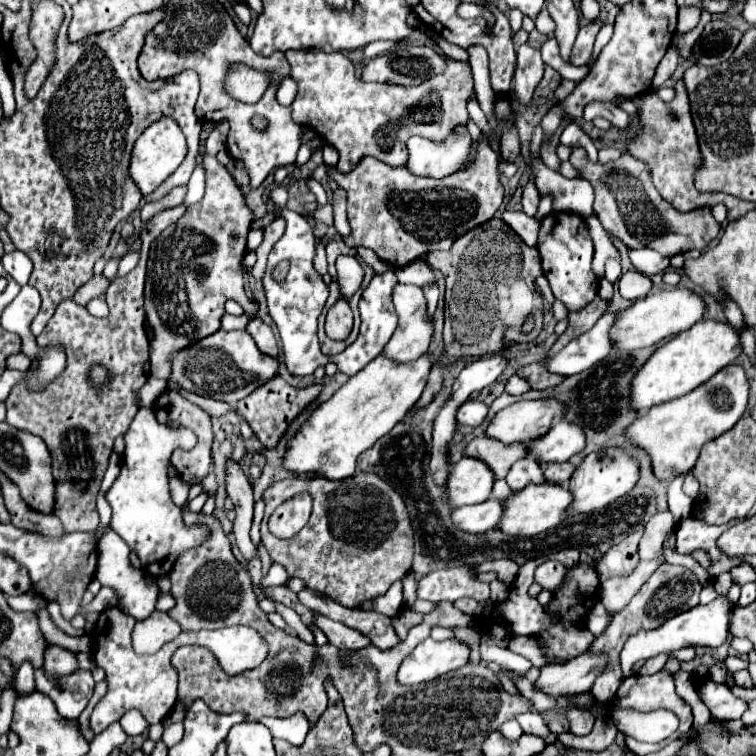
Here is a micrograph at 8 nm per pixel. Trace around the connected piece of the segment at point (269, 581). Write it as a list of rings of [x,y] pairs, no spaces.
[[[270,567],[268,575],[264,577],[264,585],[284,585],[290,579],[290,575],[286,573],[284,567]]]

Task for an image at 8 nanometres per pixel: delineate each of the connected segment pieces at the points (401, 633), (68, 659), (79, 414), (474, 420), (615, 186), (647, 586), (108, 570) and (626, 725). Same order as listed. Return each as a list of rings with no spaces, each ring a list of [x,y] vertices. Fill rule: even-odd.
[[[412,609],[398,611],[398,615],[392,617],[392,625],[394,625],[394,631],[396,631],[398,639],[404,641],[406,635],[408,635],[408,629],[418,625],[420,621],[422,621],[422,613],[418,613],[418,611],[412,611]]]
[[[48,645],[46,657],[44,657],[44,671],[48,679],[58,681],[66,675],[72,675],[72,671],[78,671],[78,669],[80,669],[78,659],[70,651],[58,645]]]
[[[178,205],[174,209],[160,211],[142,225],[138,235],[142,241],[140,261],[128,275],[110,283],[110,315],[106,319],[96,319],[86,311],[86,307],[78,307],[70,299],[58,305],[54,317],[38,335],[38,345],[62,347],[68,357],[66,369],[58,379],[54,379],[54,383],[46,383],[46,387],[38,391],[30,391],[28,379],[22,379],[22,383],[18,383],[6,399],[6,421],[16,429],[42,437],[50,449],[52,475],[56,483],[56,503],[52,515],[62,521],[64,531],[94,531],[100,525],[96,495],[108,469],[112,445],[116,437],[126,435],[138,411],[138,391],[150,375],[150,339],[144,329],[146,311],[142,309],[148,249],[168,225],[176,223],[186,213],[186,209],[186,205]],[[94,363],[102,363],[112,371],[112,383],[104,393],[94,393],[86,385],[86,369]]]
[[[472,399],[472,401],[468,401],[468,403],[464,403],[464,405],[460,407],[460,411],[458,411],[456,419],[458,419],[458,423],[460,423],[460,425],[478,427],[478,425],[482,425],[482,423],[486,421],[488,411],[490,411],[490,407],[488,407],[486,403]]]
[[[572,147],[570,163],[588,179],[594,187],[594,215],[600,219],[602,227],[618,237],[630,249],[648,247],[664,257],[674,257],[690,249],[702,251],[720,233],[720,223],[710,213],[710,207],[698,207],[688,213],[678,213],[670,203],[666,203],[656,187],[652,185],[648,167],[632,155],[622,155],[618,161],[608,165],[592,165],[586,161],[586,151],[582,147]]]
[[[660,565],[652,577],[642,585],[642,589],[636,593],[636,597],[630,601],[630,605],[626,609],[622,609],[620,613],[616,613],[606,629],[606,633],[602,637],[598,637],[590,649],[592,651],[606,651],[608,657],[610,657],[610,663],[608,663],[608,669],[600,675],[600,693],[594,693],[596,701],[598,703],[608,703],[614,699],[620,683],[622,683],[622,671],[620,671],[620,649],[624,645],[624,641],[630,637],[630,635],[636,635],[636,631],[652,631],[654,627],[660,627],[666,619],[682,613],[682,611],[688,611],[692,607],[698,605],[698,595],[700,595],[700,589],[702,585],[698,583],[696,575],[690,571],[690,569],[684,569],[684,567],[678,567],[678,565]]]
[[[108,525],[98,541],[98,571],[96,571],[96,579],[106,585],[112,587],[120,593],[120,609],[126,611],[128,615],[132,615],[134,619],[142,621],[146,617],[152,615],[152,611],[156,609],[156,601],[158,601],[158,585],[156,579],[152,575],[146,575],[144,569],[132,569],[130,567],[130,549],[128,545],[118,537],[118,533],[114,533],[114,529]]]
[[[612,707],[610,721],[622,735],[646,743],[660,743],[674,735],[678,729],[678,717],[666,709],[638,713],[638,711],[618,711],[616,707]]]

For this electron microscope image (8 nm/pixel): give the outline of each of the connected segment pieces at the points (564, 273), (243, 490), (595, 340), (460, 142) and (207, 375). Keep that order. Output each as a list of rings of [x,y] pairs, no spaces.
[[[552,211],[540,225],[540,237],[536,247],[540,251],[542,269],[546,279],[550,281],[554,297],[562,301],[570,313],[586,307],[598,293],[598,277],[592,273],[594,249],[586,229],[586,221],[576,213]]]
[[[228,461],[228,481],[226,481],[226,491],[228,497],[234,501],[234,511],[236,511],[236,519],[234,519],[234,537],[236,537],[236,545],[242,551],[246,561],[252,561],[258,557],[258,549],[254,547],[252,539],[250,539],[250,525],[252,525],[252,507],[254,507],[254,499],[252,499],[252,487],[248,477],[242,473],[242,467]]]
[[[618,309],[606,311],[598,323],[584,335],[572,339],[558,355],[548,361],[548,371],[560,375],[576,375],[606,359],[614,351],[610,331],[618,319]]]
[[[466,127],[456,129],[444,143],[432,143],[424,137],[412,137],[408,141],[410,161],[408,169],[416,175],[446,177],[458,169],[466,159],[470,135]]]
[[[220,329],[214,335],[208,335],[206,339],[200,339],[190,347],[184,347],[182,351],[178,351],[178,355],[172,355],[170,367],[172,373],[168,377],[168,383],[176,383],[178,389],[186,389],[202,397],[236,405],[236,401],[244,399],[246,395],[254,393],[260,385],[274,379],[274,375],[278,375],[280,361],[262,355],[262,351],[258,351],[254,339],[250,339],[250,333],[246,329],[240,331]]]

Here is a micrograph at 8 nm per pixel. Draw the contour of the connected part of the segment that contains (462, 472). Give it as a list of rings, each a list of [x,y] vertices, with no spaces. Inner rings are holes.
[[[464,457],[454,463],[446,485],[446,497],[450,507],[474,505],[490,499],[496,479],[488,469],[490,467],[486,463],[480,463],[480,459]]]

